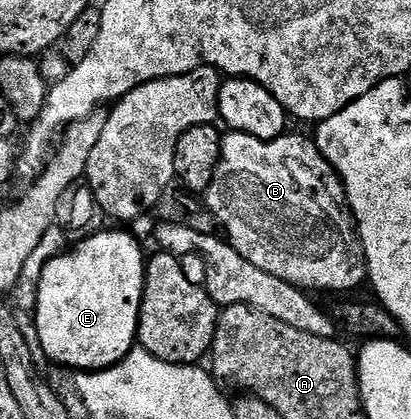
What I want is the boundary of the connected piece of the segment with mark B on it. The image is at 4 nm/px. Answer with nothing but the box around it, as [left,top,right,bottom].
[203,132,366,292]

